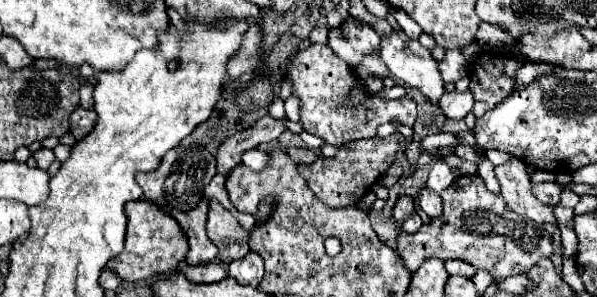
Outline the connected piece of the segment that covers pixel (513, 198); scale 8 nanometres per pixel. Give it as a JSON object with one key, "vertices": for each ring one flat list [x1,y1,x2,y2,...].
{"vertices":[[513,158,511,162,497,166,495,174,501,184,501,196,505,198,507,206,513,212,527,216,531,220,537,220,537,222,555,222,551,206,545,206,537,202,537,198,533,198,531,182,525,172,523,160]]}

